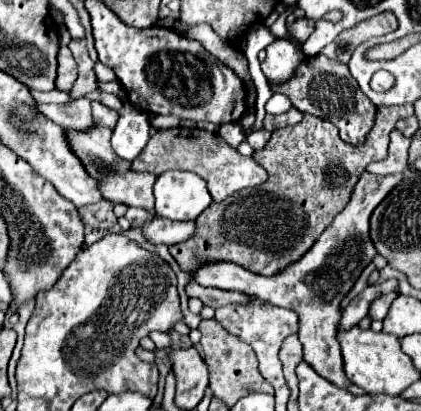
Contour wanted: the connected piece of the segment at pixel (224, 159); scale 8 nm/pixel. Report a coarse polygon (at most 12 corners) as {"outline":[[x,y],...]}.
{"outline":[[156,132],[136,172],[190,170],[212,200],[262,184],[268,174],[218,134]]}

